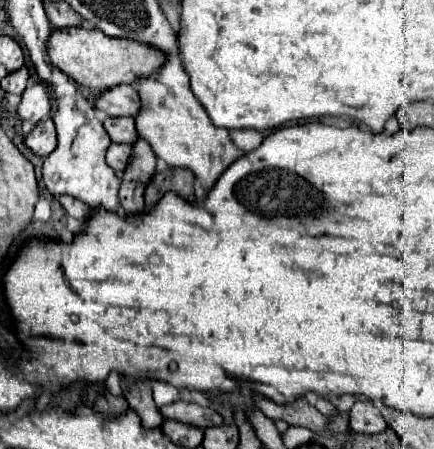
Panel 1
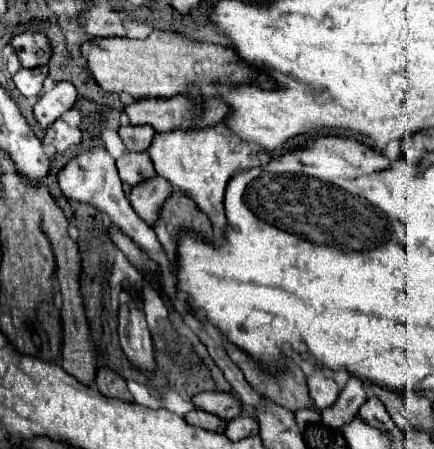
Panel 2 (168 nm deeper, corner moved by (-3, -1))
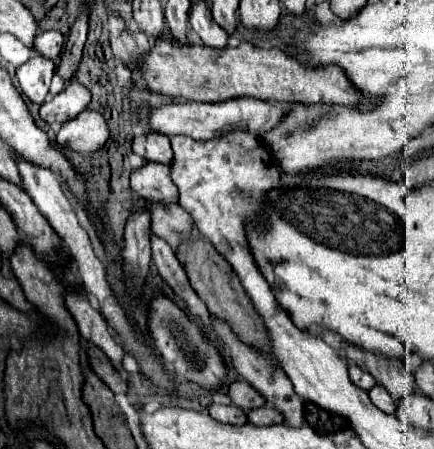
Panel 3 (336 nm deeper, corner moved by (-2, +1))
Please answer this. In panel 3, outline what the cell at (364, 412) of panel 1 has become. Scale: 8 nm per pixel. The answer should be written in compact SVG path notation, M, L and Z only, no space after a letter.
M376 385L372 391L370 391L370 399L372 403L382 409L384 413L394 413L396 405L394 405L394 399L388 395L388 391L382 387L382 385Z

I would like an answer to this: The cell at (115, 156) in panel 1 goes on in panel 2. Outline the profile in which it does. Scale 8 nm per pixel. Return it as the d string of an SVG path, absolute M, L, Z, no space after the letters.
M131 151L123 153L117 159L117 171L119 171L121 181L129 183L131 187L155 175L153 163L145 151L143 153L131 153Z

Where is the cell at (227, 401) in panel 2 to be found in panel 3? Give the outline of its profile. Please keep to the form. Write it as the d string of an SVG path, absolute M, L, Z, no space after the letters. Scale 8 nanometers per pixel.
M248 381L232 383L228 395L230 395L232 403L242 409L256 409L256 407L266 405L266 399L252 385L248 385Z

